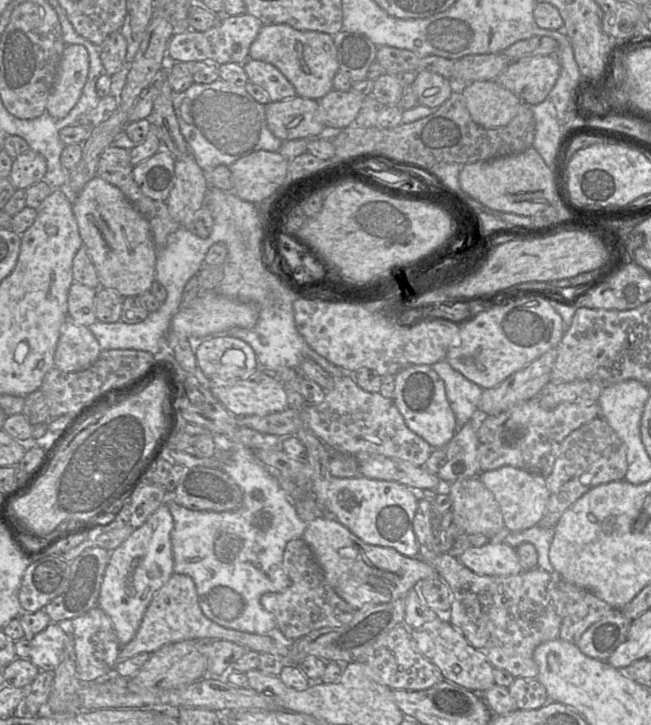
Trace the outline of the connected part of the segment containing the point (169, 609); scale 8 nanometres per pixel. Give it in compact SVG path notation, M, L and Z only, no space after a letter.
M173 573L169 580L153 595L135 636L130 642L121 647L119 660L129 659L140 653L153 653L167 644L197 639L230 641L258 653L279 655L286 661L290 647L288 642L285 645L267 635L240 632L222 627L209 620L199 607L193 579L184 574Z

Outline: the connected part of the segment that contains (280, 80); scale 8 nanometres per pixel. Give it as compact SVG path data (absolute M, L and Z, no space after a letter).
M247 59L243 68L248 80L262 87L269 95L270 101L279 101L296 96L294 86L271 63Z

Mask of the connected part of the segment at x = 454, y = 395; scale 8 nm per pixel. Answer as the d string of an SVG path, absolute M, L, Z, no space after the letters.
M439 361L431 368L442 379L446 397L456 417L457 430L477 417L477 405L483 389L466 379L446 361Z

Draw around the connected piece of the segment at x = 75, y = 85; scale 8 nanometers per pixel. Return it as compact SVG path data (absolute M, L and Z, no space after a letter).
M67 45L58 64L54 85L46 105L46 112L56 119L65 118L79 101L89 75L90 58L82 45Z

